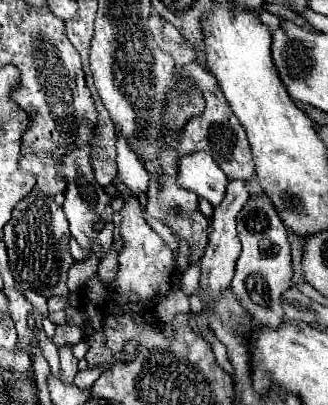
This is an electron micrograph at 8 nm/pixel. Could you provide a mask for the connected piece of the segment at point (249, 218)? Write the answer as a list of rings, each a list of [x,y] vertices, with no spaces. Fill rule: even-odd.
[[[248,200],[246,206],[236,216],[238,238],[242,244],[240,258],[236,260],[236,274],[232,284],[232,292],[242,302],[242,306],[250,312],[256,326],[276,328],[282,322],[282,306],[280,296],[292,284],[292,264],[290,264],[290,244],[286,242],[286,226],[278,218],[274,206],[268,200]],[[256,278],[256,284],[246,284]]]

